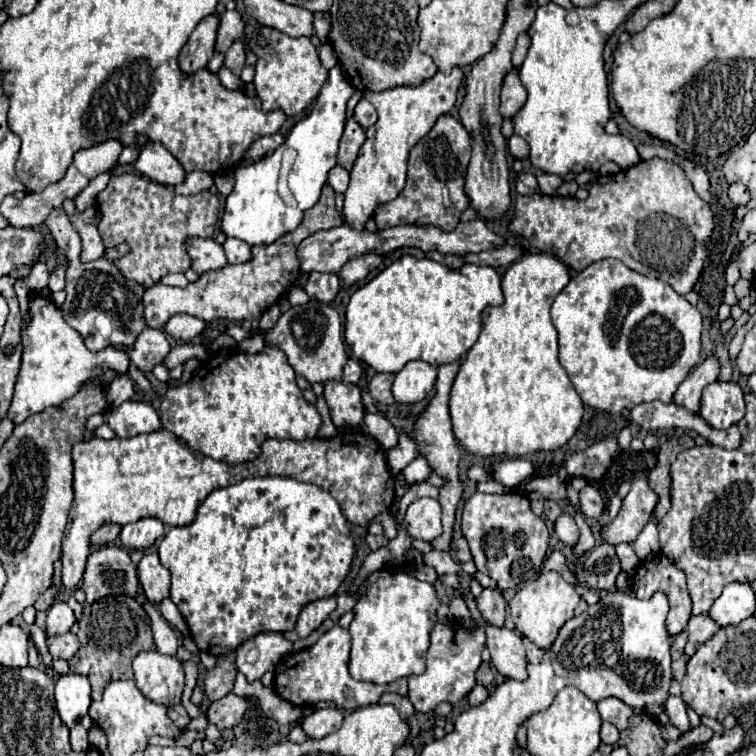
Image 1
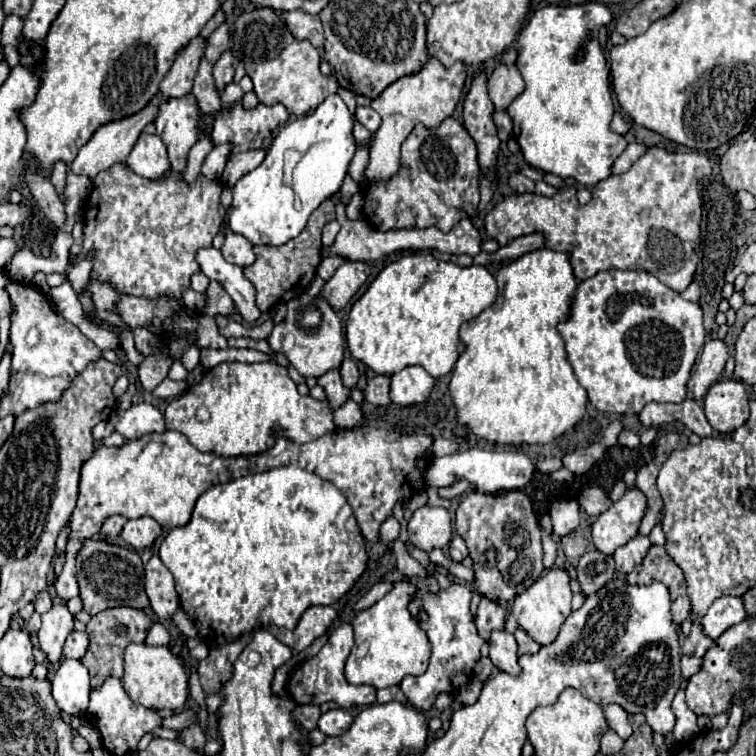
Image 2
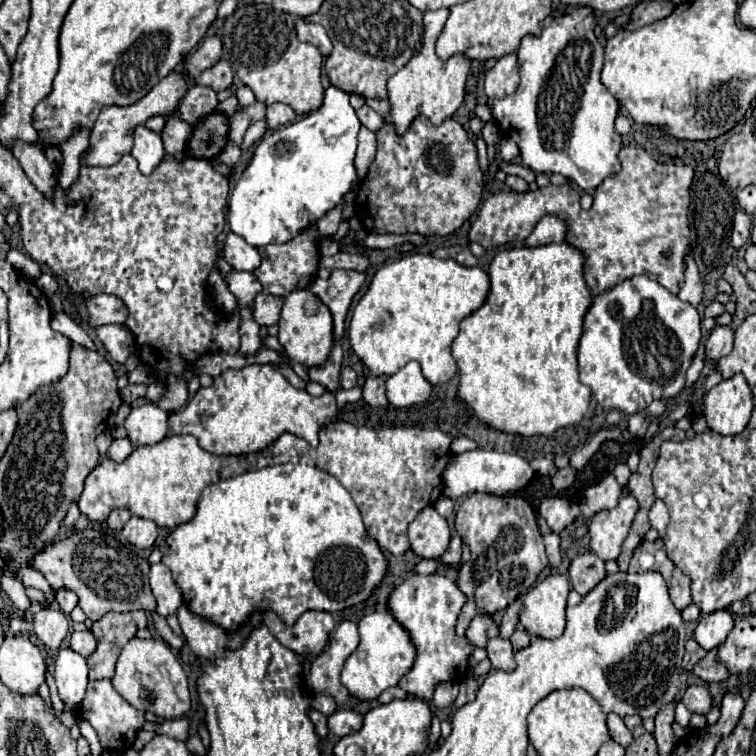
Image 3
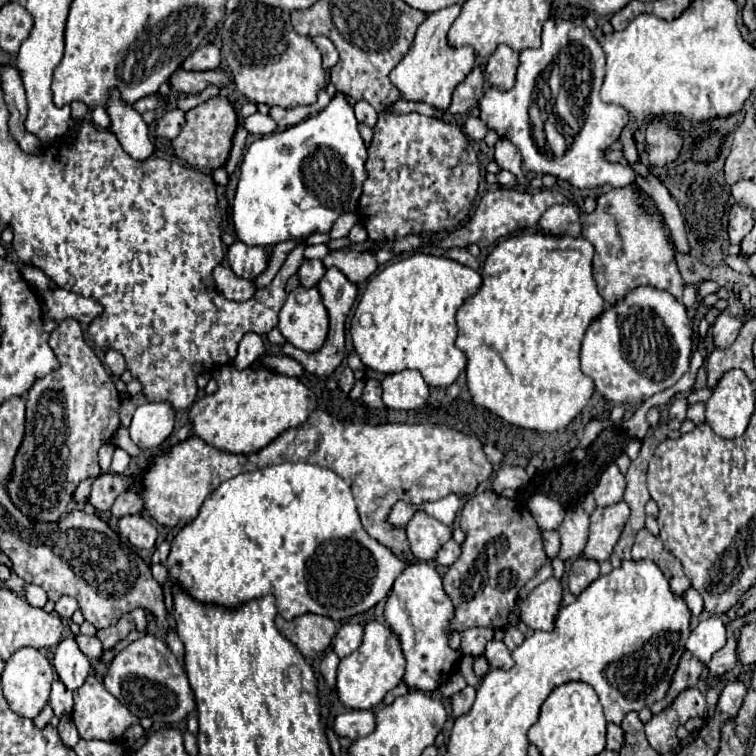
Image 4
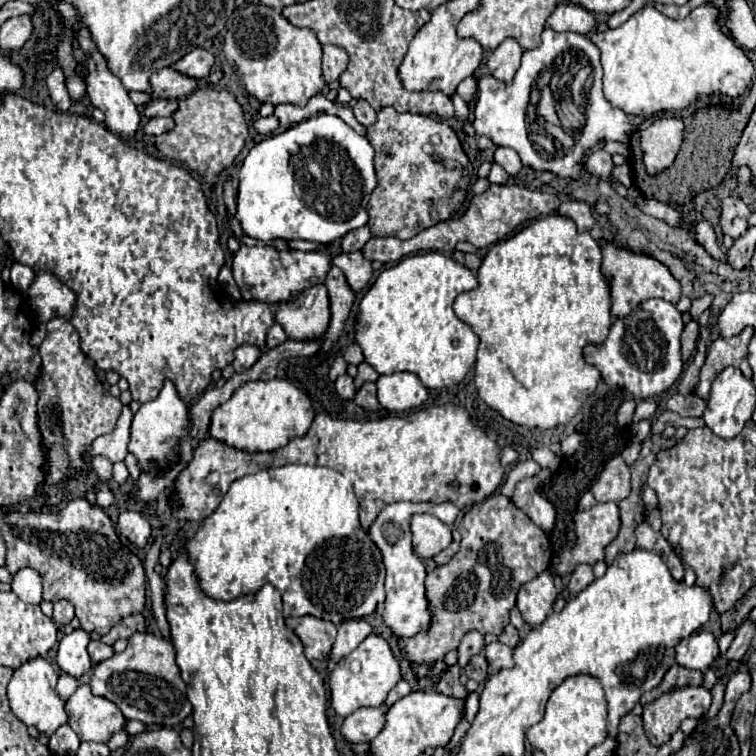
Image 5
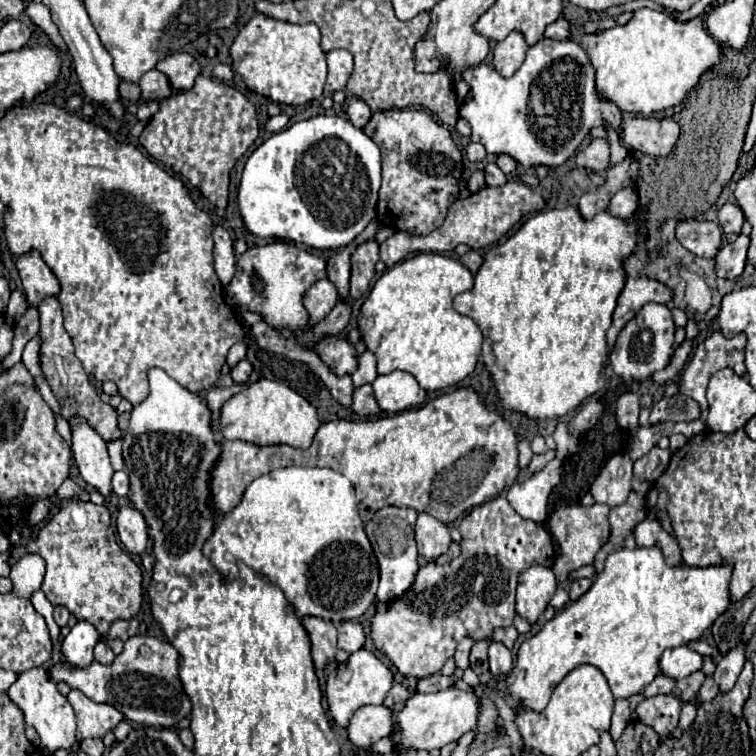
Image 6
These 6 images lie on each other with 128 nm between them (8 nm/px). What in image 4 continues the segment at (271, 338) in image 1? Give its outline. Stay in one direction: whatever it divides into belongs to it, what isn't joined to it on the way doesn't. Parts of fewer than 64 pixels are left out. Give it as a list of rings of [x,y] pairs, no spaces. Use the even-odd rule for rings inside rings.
[[[296,288],[288,294],[280,310],[278,328],[282,336],[298,350],[316,352],[324,346],[324,340],[328,334],[328,312],[316,288],[306,290],[310,296],[306,304],[298,302],[300,292],[302,288]]]

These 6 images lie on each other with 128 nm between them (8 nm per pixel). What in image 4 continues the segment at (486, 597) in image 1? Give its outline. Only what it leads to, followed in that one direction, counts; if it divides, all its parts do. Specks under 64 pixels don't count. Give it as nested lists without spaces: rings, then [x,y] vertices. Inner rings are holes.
[[[468,628],[462,632],[462,652],[480,656],[484,652],[486,642],[490,642],[494,636],[492,628]]]

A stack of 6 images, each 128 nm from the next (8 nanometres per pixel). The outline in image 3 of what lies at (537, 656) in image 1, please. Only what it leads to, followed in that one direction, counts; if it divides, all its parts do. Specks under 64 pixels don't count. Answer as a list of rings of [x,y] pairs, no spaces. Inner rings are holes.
[[[516,630],[516,632],[512,634],[510,642],[512,642],[512,646],[514,646],[514,652],[518,652],[518,650],[522,650],[522,648],[526,648],[526,646],[530,644],[530,634],[528,634],[526,630]]]

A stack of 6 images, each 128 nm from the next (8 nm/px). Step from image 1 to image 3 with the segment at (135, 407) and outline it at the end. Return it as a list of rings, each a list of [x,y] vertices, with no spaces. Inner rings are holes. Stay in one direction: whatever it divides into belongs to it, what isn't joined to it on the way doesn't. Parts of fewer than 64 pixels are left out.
[[[146,402],[144,406],[132,408],[124,420],[124,428],[134,446],[156,444],[168,434],[168,412],[152,402]]]

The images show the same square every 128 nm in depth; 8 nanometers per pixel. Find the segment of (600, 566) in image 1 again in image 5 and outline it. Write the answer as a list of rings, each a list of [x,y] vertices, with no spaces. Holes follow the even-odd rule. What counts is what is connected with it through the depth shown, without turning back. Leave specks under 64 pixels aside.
[[[580,564],[580,566],[572,572],[572,576],[570,576],[570,582],[568,582],[568,590],[570,590],[570,594],[578,594],[578,592],[582,592],[592,580],[594,580],[592,566],[588,566],[588,564]]]

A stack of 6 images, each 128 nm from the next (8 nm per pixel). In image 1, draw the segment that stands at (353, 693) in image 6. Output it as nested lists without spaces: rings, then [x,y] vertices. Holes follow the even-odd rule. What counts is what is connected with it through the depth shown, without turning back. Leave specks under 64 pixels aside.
[[[388,568],[368,574],[358,588],[366,590],[352,608],[354,620],[348,628],[352,634],[350,676],[354,680],[388,684],[402,676],[422,674],[426,668],[424,654],[436,624],[436,610],[440,608],[436,588],[406,570],[394,572]]]

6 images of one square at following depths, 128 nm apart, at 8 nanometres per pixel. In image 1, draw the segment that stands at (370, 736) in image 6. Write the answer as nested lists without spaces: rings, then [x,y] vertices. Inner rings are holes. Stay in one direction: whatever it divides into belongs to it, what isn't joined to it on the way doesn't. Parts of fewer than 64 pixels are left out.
[[[336,708],[326,710],[314,710],[310,716],[306,716],[298,726],[304,730],[308,738],[324,738],[326,734],[340,728],[344,714]]]

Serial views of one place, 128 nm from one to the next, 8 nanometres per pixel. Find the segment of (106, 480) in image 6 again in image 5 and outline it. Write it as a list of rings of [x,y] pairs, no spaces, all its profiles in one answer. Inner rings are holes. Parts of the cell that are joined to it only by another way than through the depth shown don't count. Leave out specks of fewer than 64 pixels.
[[[96,456],[96,458],[92,460],[92,464],[94,464],[94,472],[96,472],[96,476],[98,476],[100,480],[110,480],[110,478],[112,478],[112,462],[110,462],[108,458]]]

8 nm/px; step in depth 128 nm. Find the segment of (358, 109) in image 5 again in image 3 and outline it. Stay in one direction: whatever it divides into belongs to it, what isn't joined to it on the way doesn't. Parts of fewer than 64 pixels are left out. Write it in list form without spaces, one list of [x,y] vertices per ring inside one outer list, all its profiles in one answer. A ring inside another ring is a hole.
[[[366,104],[360,108],[360,110],[356,110],[356,114],[358,114],[358,118],[360,118],[360,122],[368,128],[368,130],[372,130],[372,132],[378,132],[382,126],[384,126],[384,118],[380,116],[380,114],[376,114],[372,108],[368,108]]]

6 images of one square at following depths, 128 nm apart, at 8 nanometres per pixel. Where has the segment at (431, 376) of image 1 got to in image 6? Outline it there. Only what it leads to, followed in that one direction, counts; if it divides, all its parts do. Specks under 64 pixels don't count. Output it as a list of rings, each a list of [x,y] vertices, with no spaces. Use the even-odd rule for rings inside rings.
[[[394,370],[392,374],[378,376],[372,382],[372,388],[378,406],[388,414],[422,406],[426,400],[426,390],[418,386],[412,374],[402,370]]]

